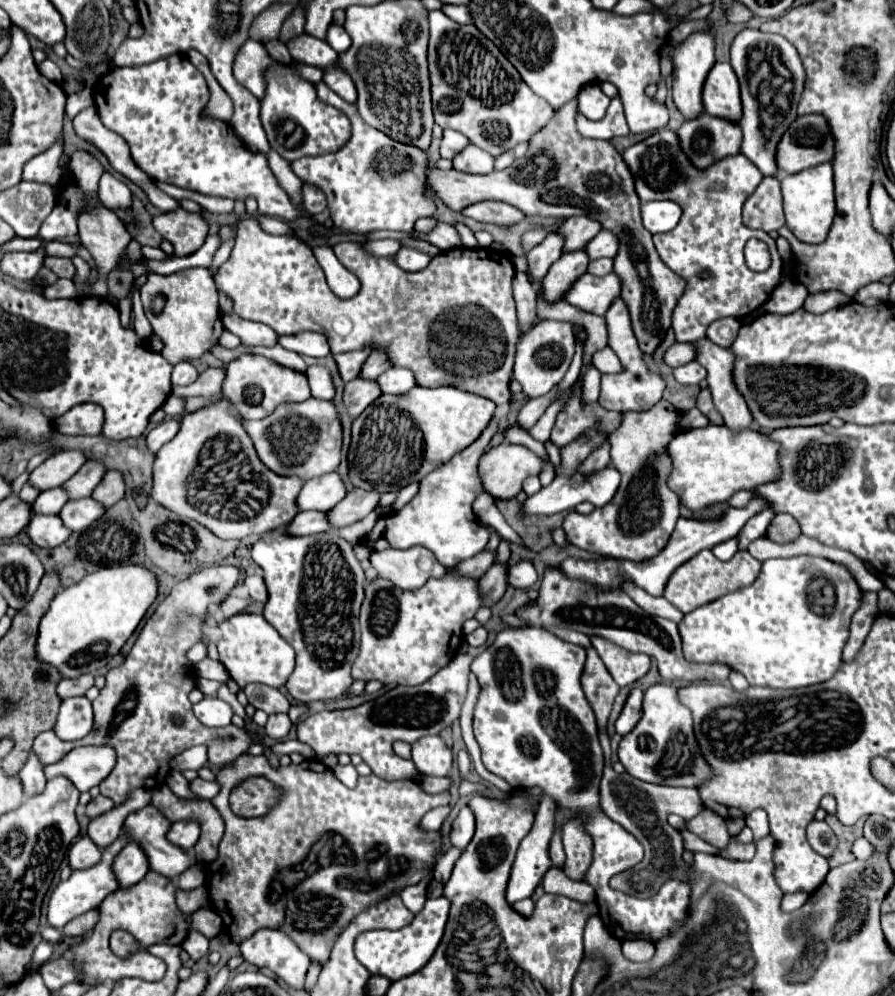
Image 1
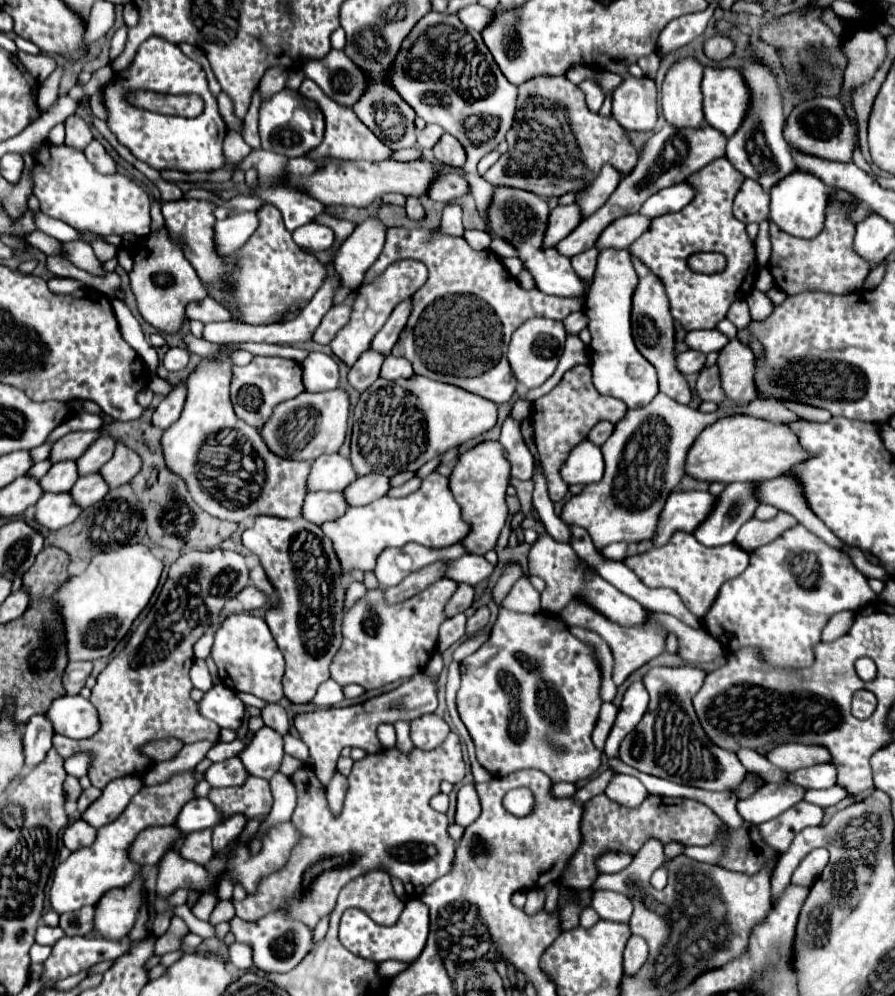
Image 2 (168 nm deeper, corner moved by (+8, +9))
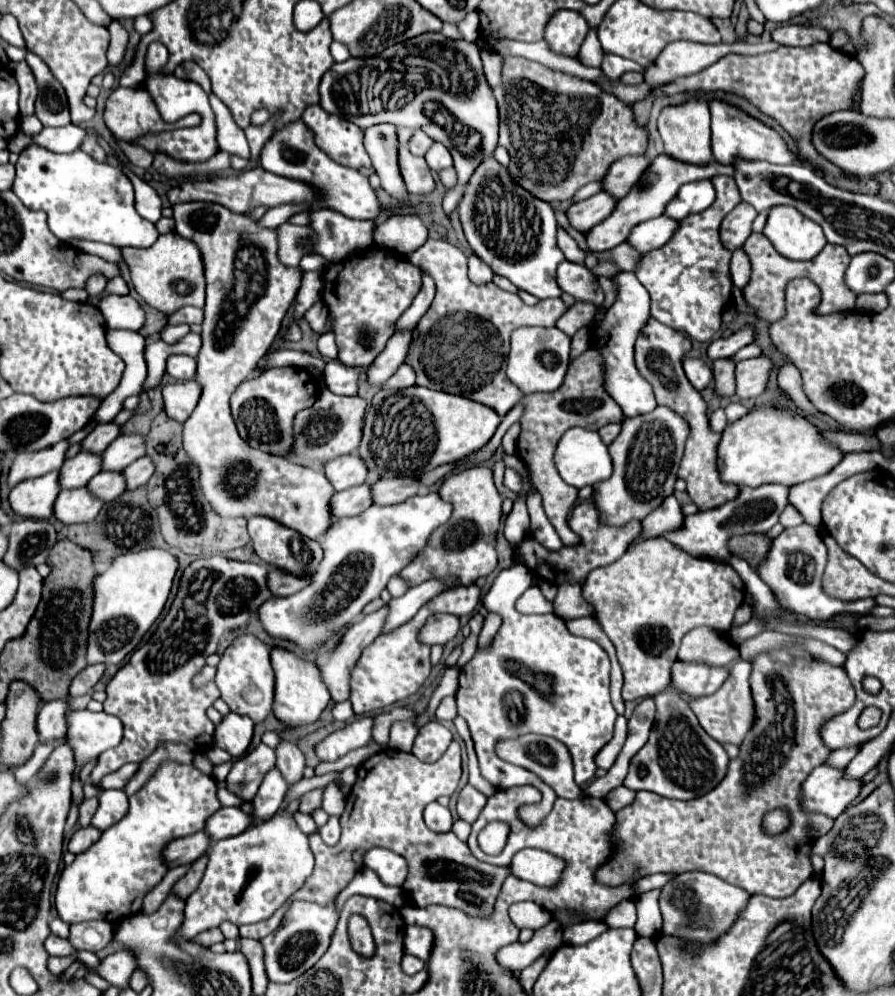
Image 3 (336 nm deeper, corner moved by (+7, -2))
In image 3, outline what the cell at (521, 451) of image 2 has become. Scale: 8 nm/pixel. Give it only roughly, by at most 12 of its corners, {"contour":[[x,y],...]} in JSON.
{"contour":[[506,467],[504,485],[510,491],[522,491],[524,481],[516,469]]}

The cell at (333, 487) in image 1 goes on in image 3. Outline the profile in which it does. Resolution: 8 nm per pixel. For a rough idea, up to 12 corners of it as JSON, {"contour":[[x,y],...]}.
{"contour":[[356,453],[336,457],[324,473],[336,491],[362,485],[368,469]]}

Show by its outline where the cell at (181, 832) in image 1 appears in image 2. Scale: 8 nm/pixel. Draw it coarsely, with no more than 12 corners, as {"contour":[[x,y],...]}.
{"contour":[[209,798],[183,806],[175,826],[185,834],[215,828],[221,810]]}

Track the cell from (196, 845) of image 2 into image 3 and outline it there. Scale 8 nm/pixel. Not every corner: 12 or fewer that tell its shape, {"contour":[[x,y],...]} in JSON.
{"contour":[[202,855],[188,873],[176,881],[172,893],[182,899],[202,881],[208,857]]}

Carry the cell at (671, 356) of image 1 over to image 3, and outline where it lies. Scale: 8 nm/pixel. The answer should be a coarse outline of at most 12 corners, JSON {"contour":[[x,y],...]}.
{"contour":[[744,327],[730,337],[718,337],[706,353],[712,361],[732,357],[754,341],[754,329]]}

